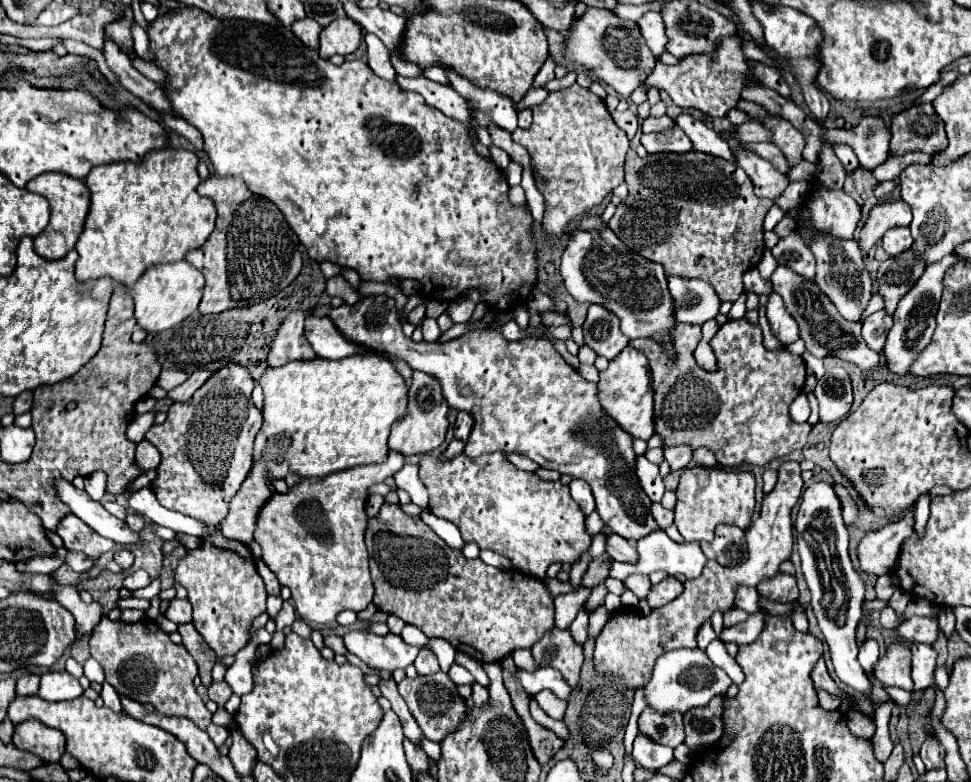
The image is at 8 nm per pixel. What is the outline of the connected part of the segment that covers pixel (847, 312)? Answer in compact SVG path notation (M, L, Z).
M819 239L819 243L811 243L809 247L817 259L817 287L831 299L843 319L861 321L861 311L865 309L871 297L871 277L863 265L863 257L859 255L857 241L843 239Z

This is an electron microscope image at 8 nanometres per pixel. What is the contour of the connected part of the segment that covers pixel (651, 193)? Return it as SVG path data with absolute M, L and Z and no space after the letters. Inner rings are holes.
M629 149L625 161L625 183L629 187L629 195L617 205L617 211L609 221L609 229L631 251L649 261L661 263L667 277L675 275L683 279L703 279L717 291L721 301L737 301L743 293L743 271L757 267L763 257L763 219L773 205L773 201L759 199L753 193L747 173L731 161L699 151L639 157L635 149Z

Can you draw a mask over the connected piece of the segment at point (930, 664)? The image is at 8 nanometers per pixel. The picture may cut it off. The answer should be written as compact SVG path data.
M911 644L912 671L914 682L913 691L923 691L925 687L933 685L933 669L935 669L935 657L937 653L928 644Z

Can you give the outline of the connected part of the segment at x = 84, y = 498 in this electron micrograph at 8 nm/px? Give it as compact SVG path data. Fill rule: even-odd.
M55 479L53 489L55 489L59 501L65 503L73 515L77 515L83 523L87 523L101 537L117 541L117 543L139 543L137 533L131 531L125 521L111 517L111 513L107 513L101 503L93 501L87 495L87 491L73 487L65 479Z

